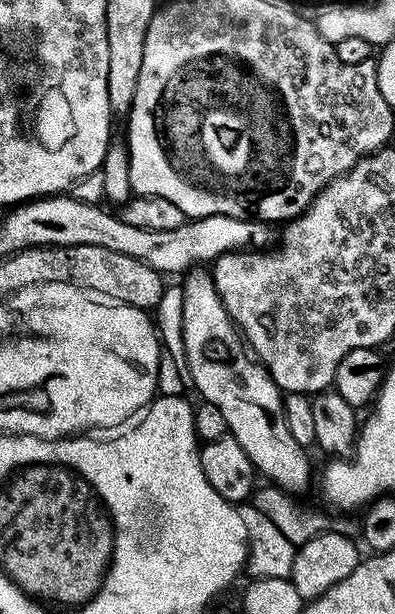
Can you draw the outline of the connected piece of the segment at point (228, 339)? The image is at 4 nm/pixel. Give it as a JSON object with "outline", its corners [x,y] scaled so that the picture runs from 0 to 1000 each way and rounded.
{"outline":[[[499,433],[466,451],[466,456],[468,463],[461,461],[456,471],[463,479],[463,570],[478,598],[476,617],[489,617],[501,647],[534,655],[534,661],[544,661],[565,673],[565,681],[575,681],[577,708],[590,710],[595,720],[605,720],[605,726],[615,726],[625,746],[635,746],[643,764],[658,774],[663,769],[673,775],[668,779],[673,783],[689,785],[722,801],[754,805],[752,801],[767,800],[780,792],[782,780],[792,775],[792,762],[782,757],[780,739],[772,738],[780,735],[757,720],[747,720],[737,700],[727,700],[722,655],[711,634],[681,614],[681,604],[661,598],[658,591],[625,572],[625,562],[610,542],[603,541],[590,520],[575,511],[544,472],[537,448],[516,435]]]}

